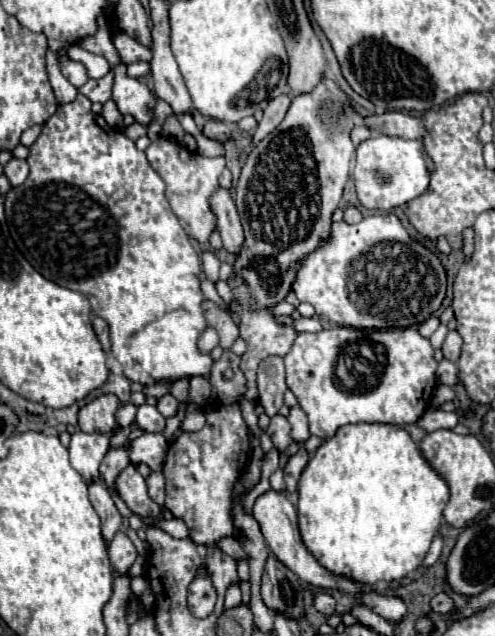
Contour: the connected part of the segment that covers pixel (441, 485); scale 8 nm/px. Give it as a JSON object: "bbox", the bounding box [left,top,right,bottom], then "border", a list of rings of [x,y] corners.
{"bbox":[297,423,449,585],"border":[[[349,423],[349,425],[343,425],[341,429],[337,429],[335,437],[323,441],[323,445],[309,459],[305,471],[303,471],[301,479],[299,479],[299,503],[297,503],[299,531],[303,533],[303,543],[307,545],[311,555],[323,567],[327,567],[331,573],[345,575],[345,577],[351,577],[355,581],[367,583],[367,585],[373,585],[377,581],[403,579],[405,575],[409,575],[411,571],[415,571],[423,563],[431,541],[439,533],[441,519],[443,519],[443,509],[445,509],[447,501],[449,501],[449,485],[447,485],[447,481],[431,467],[431,463],[423,457],[419,445],[411,439],[411,435],[403,427],[395,427],[395,425],[387,425],[387,423]]]}

